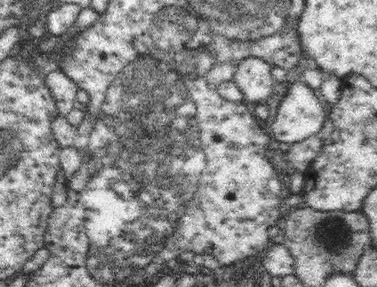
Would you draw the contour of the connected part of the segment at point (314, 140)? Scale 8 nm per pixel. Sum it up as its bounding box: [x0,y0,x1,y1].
[283,115,333,172]

